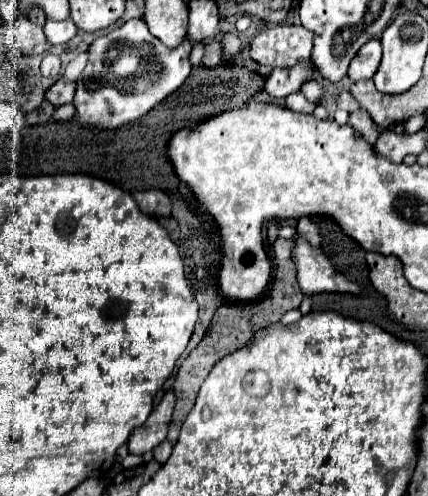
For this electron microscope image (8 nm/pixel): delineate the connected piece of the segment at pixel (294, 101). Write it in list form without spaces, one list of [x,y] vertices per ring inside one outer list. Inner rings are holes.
[[[288,95],[286,97],[286,107],[294,113],[312,113],[314,105],[304,97],[304,95]]]

